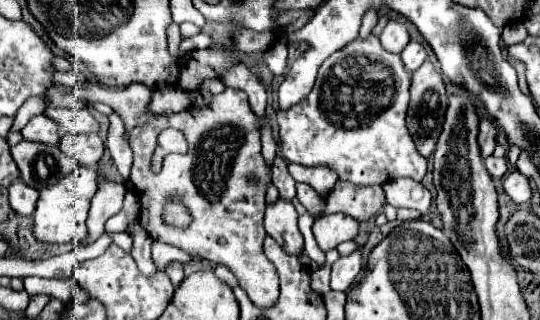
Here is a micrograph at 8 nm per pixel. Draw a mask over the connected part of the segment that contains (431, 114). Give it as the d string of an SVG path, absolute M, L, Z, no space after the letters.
M426 60L414 74L412 74L412 84L410 84L410 106L406 114L406 126L410 130L410 136L416 144L416 150L424 156L430 158L434 152L436 140L442 132L444 126L444 114L448 108L448 94L444 88L444 78L442 74Z

